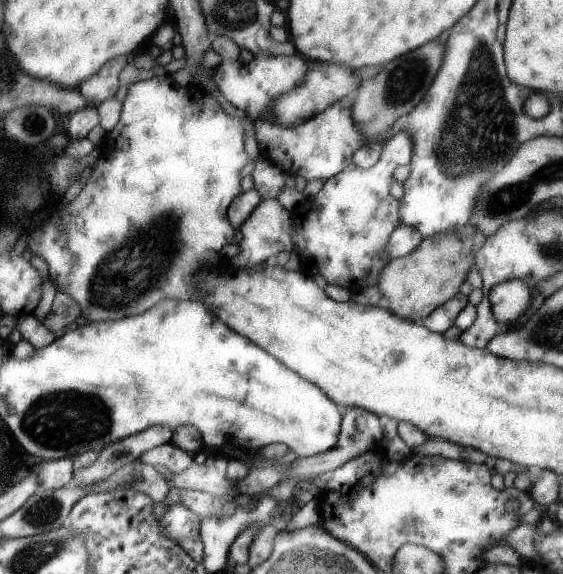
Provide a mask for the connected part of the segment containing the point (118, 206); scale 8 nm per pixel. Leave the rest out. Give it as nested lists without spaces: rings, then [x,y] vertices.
[[[162,72],[156,78],[150,80],[141,80],[130,84],[121,96],[122,112],[116,128],[110,133],[106,133],[105,147],[101,160],[93,170],[92,174],[86,181],[86,185],[81,192],[70,202],[67,201],[65,193],[58,199],[58,206],[54,210],[54,214],[42,224],[38,226],[30,238],[28,238],[27,250],[30,250],[34,255],[41,257],[48,263],[50,279],[56,286],[57,291],[68,294],[82,310],[82,314],[88,320],[120,320],[126,316],[134,316],[134,314],[142,314],[148,308],[152,308],[158,300],[162,298],[176,298],[176,300],[198,300],[200,294],[196,290],[196,262],[206,258],[210,260],[210,264],[216,264],[218,256],[222,248],[231,244],[234,238],[234,226],[227,216],[231,204],[235,201],[236,196],[240,195],[240,170],[248,161],[248,154],[244,150],[244,126],[238,118],[232,118],[230,114],[226,114],[220,106],[220,102],[208,94],[198,84],[182,86],[178,84],[173,76],[164,76]]]

